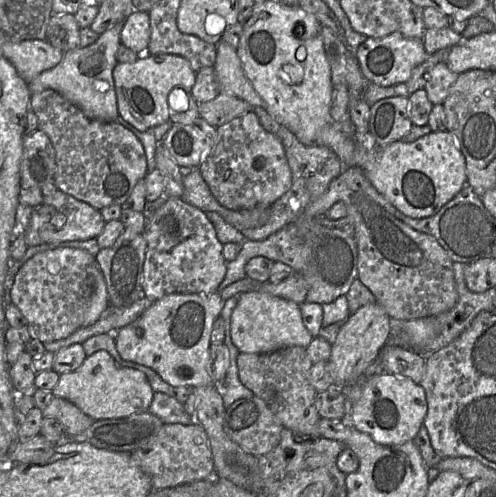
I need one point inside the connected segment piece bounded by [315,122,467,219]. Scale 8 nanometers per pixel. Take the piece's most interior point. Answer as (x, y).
(418, 178)

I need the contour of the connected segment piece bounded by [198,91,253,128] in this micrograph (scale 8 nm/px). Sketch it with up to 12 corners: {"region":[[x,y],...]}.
{"region":[[223,91],[198,105],[216,128],[252,111],[244,99]]}

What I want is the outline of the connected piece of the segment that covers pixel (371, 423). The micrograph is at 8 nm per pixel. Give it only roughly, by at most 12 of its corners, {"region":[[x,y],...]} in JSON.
{"region":[[385,371],[366,382],[351,425],[377,444],[414,440],[421,385]]}

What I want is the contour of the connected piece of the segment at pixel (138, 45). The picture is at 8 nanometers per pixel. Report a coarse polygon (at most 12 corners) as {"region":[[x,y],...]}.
{"region":[[134,10],[125,20],[121,44],[143,55],[151,27],[148,12]]}

